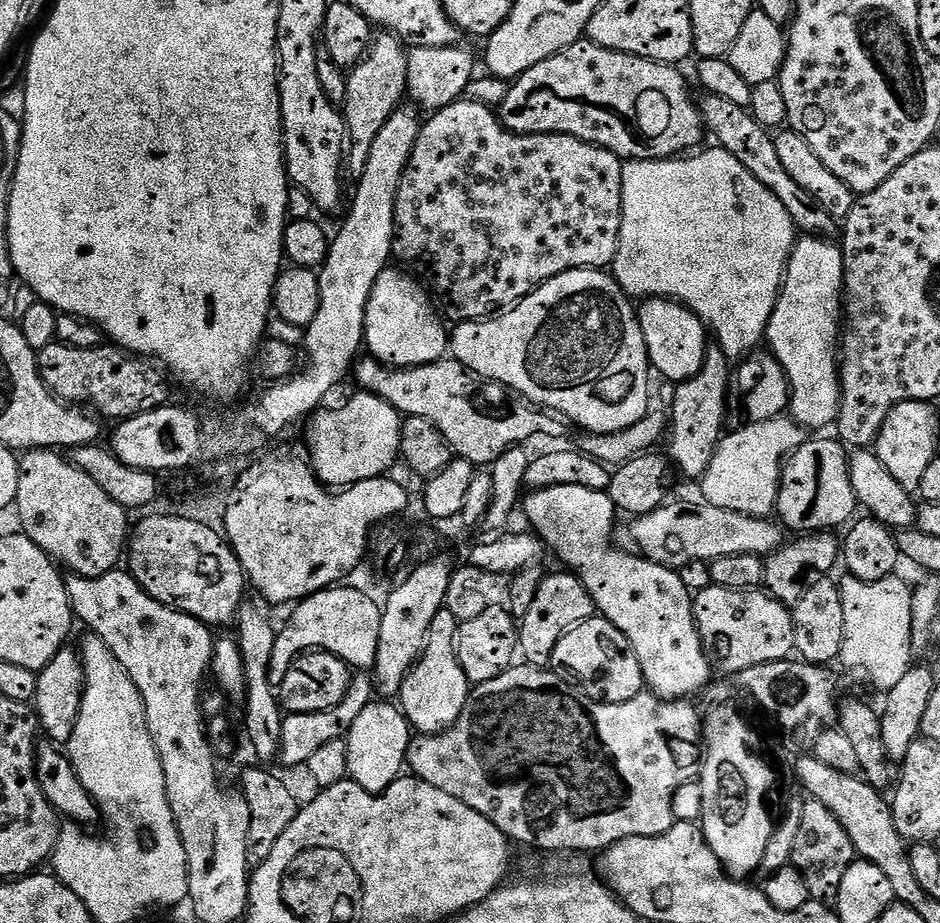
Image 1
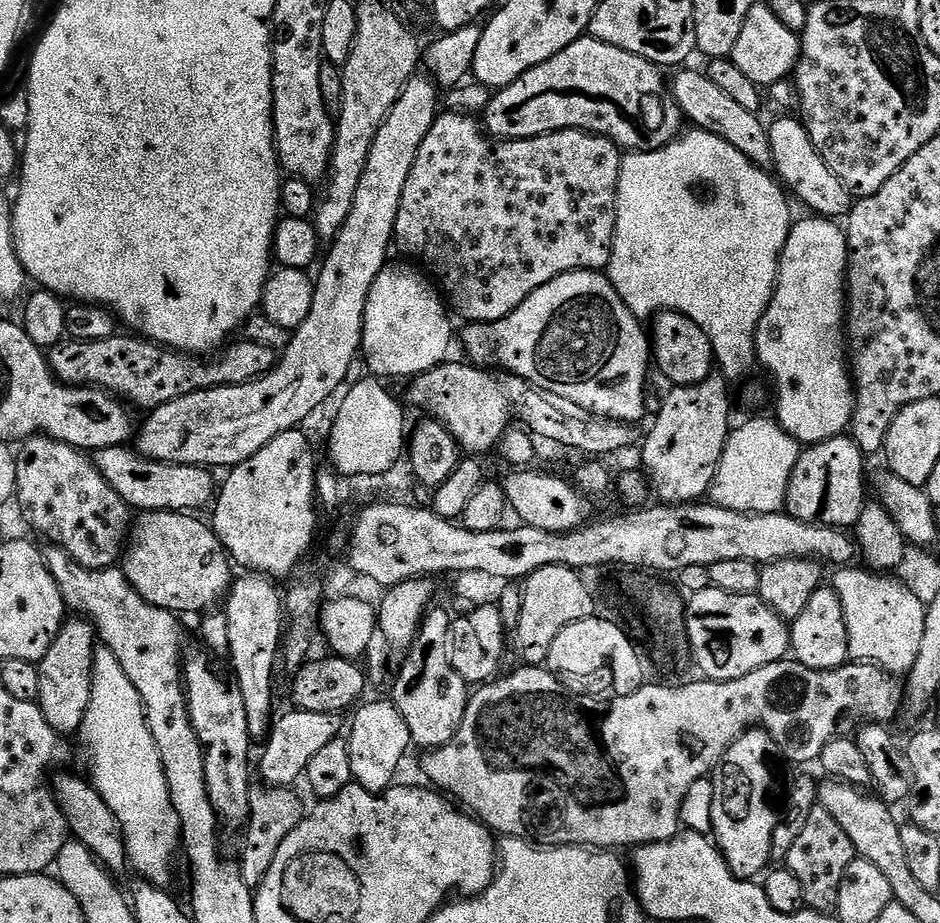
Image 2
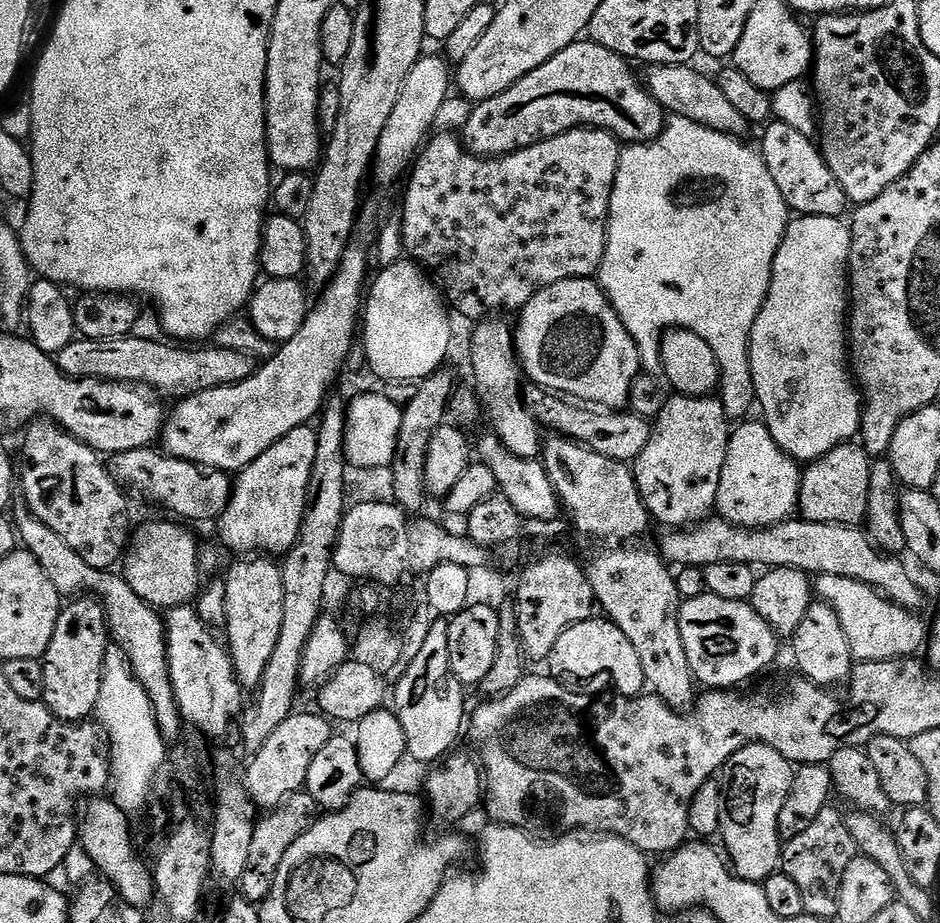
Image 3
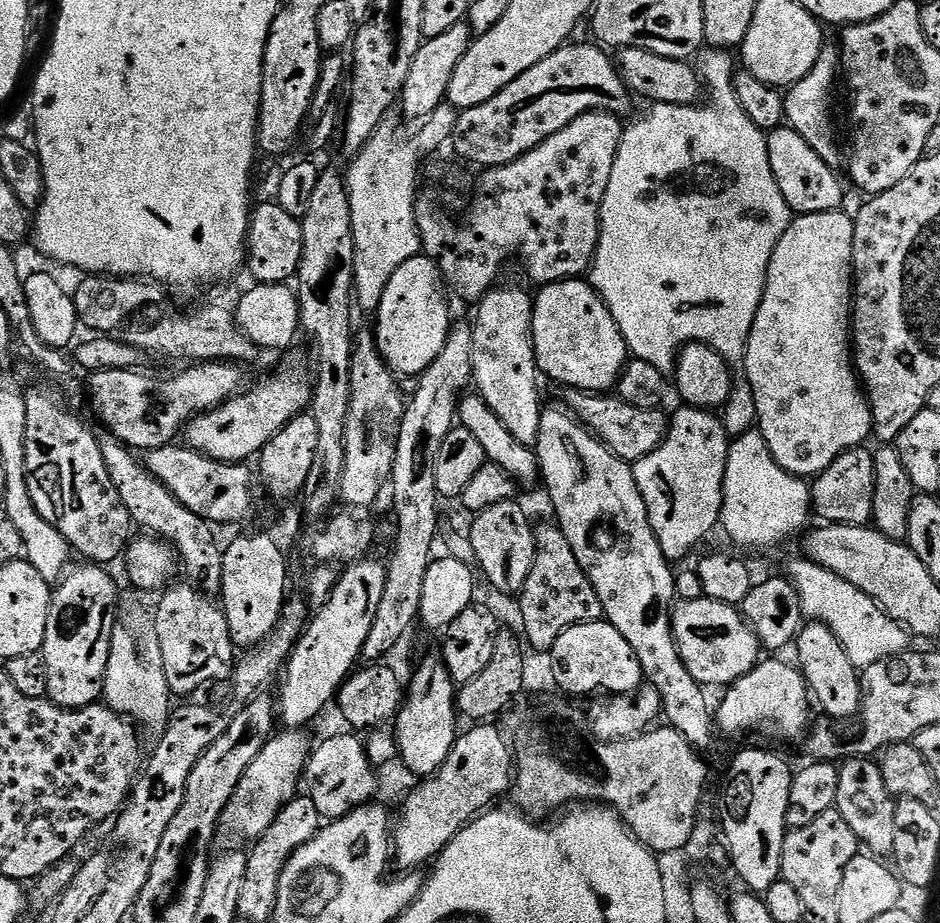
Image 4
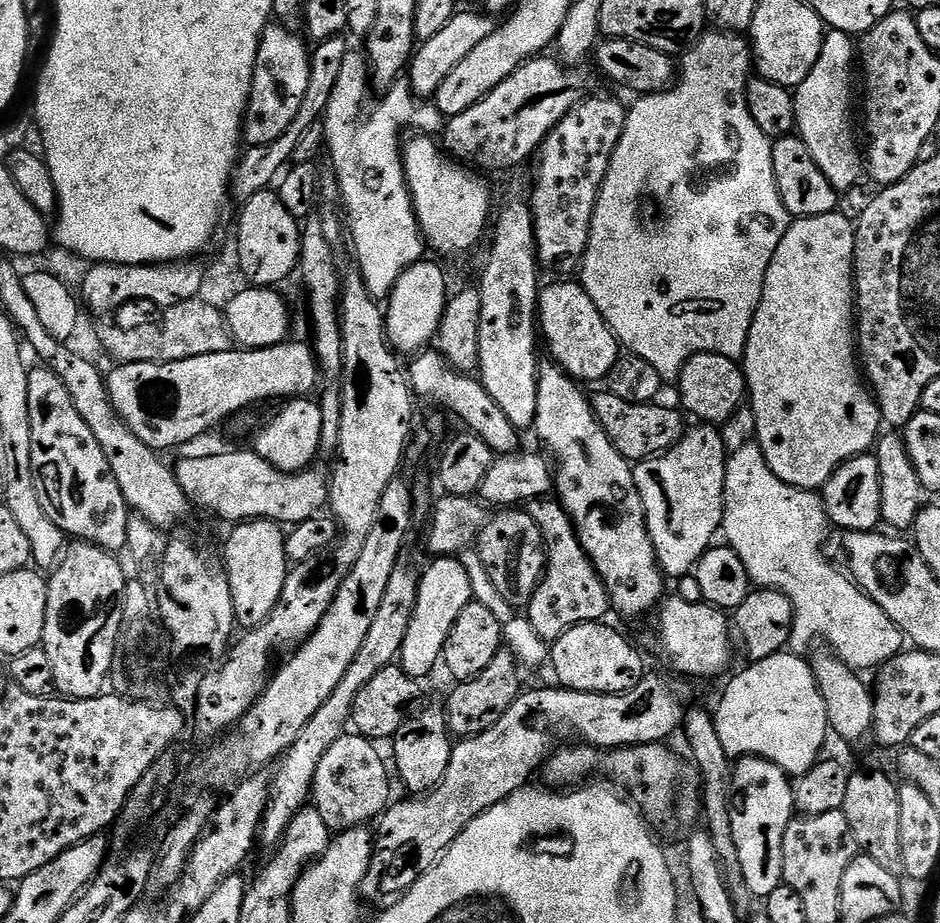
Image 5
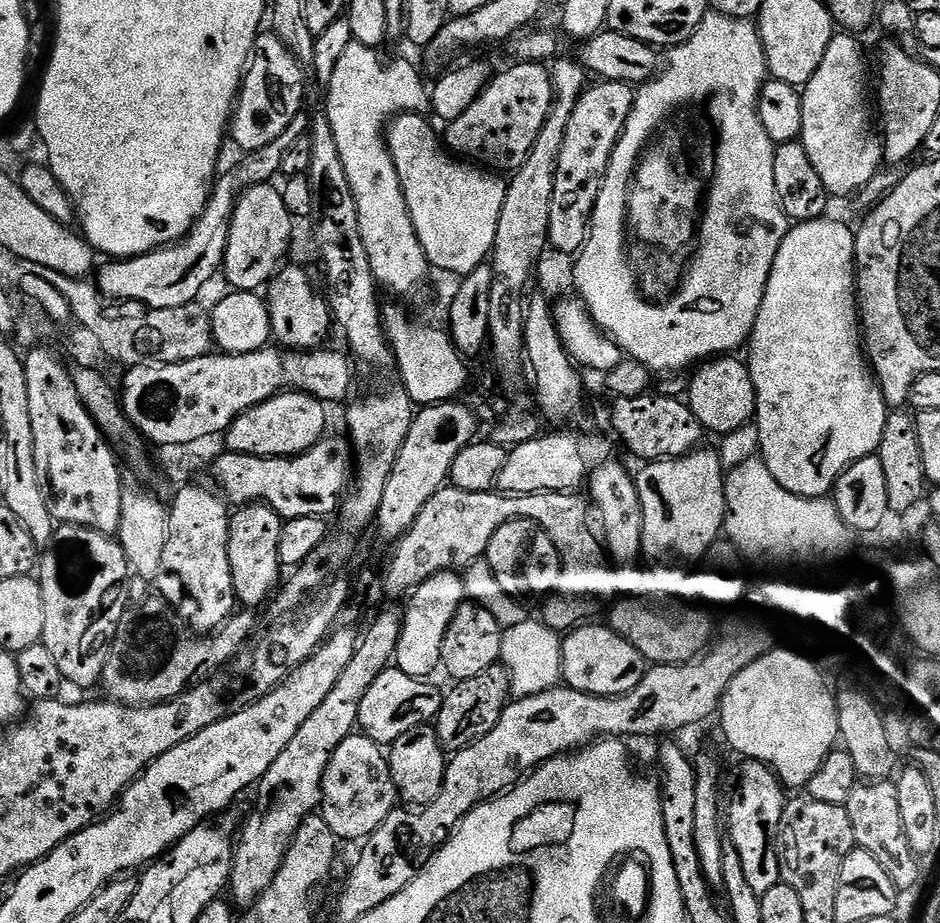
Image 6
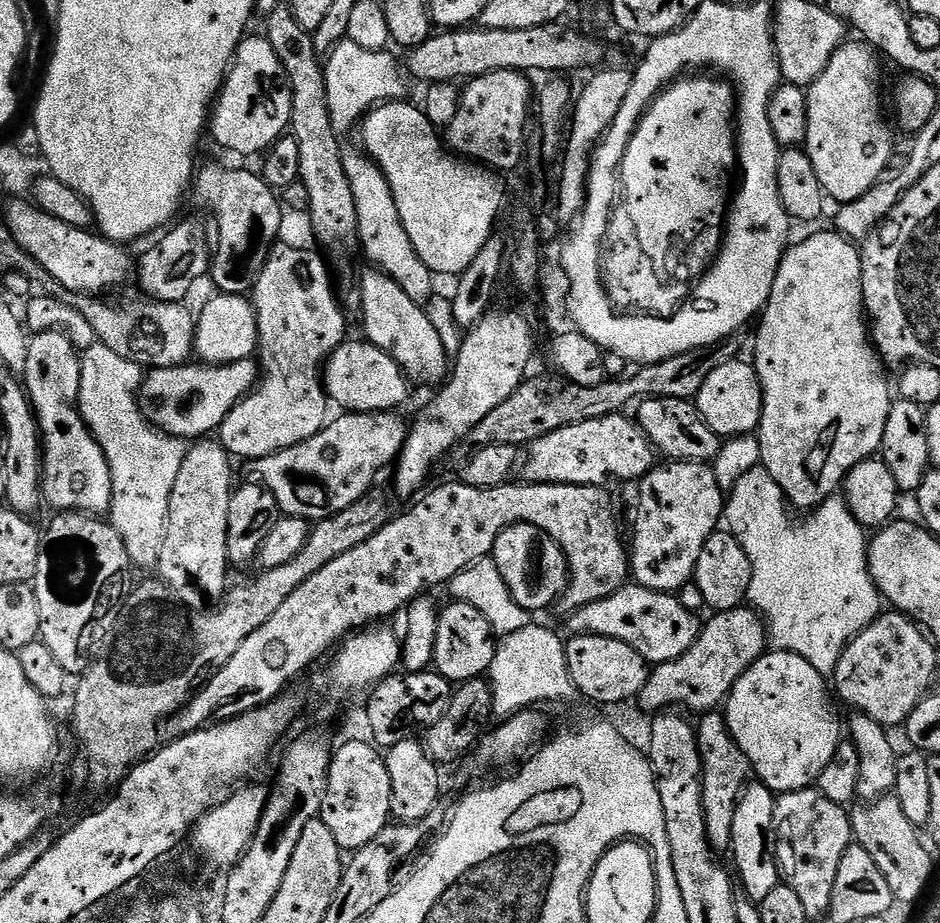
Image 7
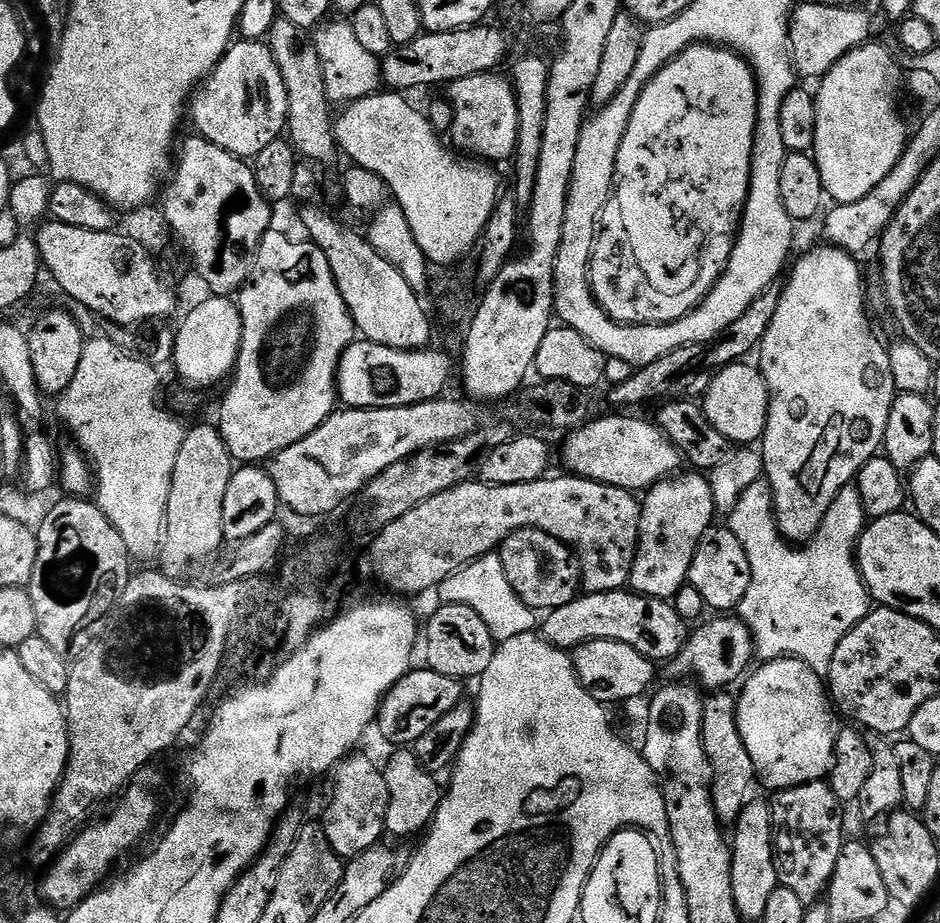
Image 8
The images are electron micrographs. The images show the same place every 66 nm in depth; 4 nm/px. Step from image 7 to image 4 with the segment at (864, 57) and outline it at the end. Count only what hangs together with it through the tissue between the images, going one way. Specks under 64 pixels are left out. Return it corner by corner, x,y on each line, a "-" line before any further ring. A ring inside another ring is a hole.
825,43
824,49
818,54
818,62
814,62
814,70
810,70
802,82
793,84
784,92
784,119
787,127
802,134
802,138
810,142
814,154
818,154
822,162
835,169
841,167
842,148
836,145
836,128
832,125
832,91
836,84
838,88
838,65
841,60
841,49
835,43

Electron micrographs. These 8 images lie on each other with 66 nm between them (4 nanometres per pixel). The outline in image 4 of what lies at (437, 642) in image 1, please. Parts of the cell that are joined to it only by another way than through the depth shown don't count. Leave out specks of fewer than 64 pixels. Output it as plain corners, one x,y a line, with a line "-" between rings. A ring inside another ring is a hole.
440,654
426,657
417,666
412,681
407,681
404,703
394,717
394,735
399,759
419,778
433,776
454,746
458,735
457,691

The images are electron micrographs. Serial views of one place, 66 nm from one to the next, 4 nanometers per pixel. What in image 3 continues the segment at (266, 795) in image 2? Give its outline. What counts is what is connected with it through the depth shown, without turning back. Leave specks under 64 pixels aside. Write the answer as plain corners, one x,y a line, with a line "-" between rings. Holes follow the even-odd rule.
307,790
295,792
287,796
276,808
265,811
256,821
254,838
250,838
250,852
246,857
246,868
242,870
238,881
239,895
250,904
257,906
264,903
274,886
274,874
278,874
278,866
282,866
282,858
286,858
286,850
298,842
312,821
317,819
318,809
314,798

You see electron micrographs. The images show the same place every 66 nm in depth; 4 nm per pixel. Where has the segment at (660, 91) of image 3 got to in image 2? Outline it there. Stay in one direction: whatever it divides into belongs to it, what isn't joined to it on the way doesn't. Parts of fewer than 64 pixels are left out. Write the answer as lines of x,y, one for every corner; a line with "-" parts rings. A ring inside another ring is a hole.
680,70
676,77
671,77
670,91
674,102
680,108
681,117
685,121
688,120
693,129
709,132
714,134
718,138
722,138
726,142
730,142
730,146
734,146
734,150
738,150
742,154
746,154
746,158
750,158
750,162
754,162
759,168
768,170
772,168
772,155
770,154
770,138
768,137
768,130
765,121
760,121
761,118
757,113
745,110
745,108
739,105
738,102
734,102
722,89
718,86
714,86
714,82
710,82
710,78
703,71
700,72
684,72
688,70

